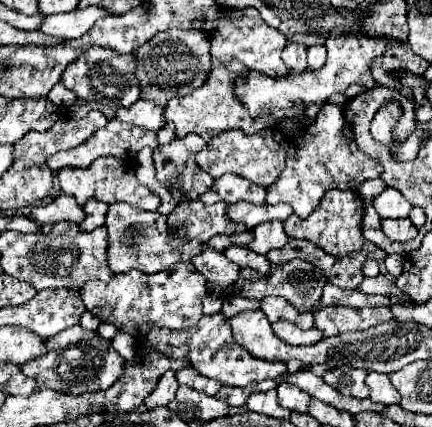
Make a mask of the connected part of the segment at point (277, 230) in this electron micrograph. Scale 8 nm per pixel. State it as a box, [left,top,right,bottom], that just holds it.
[249,221,289,255]

